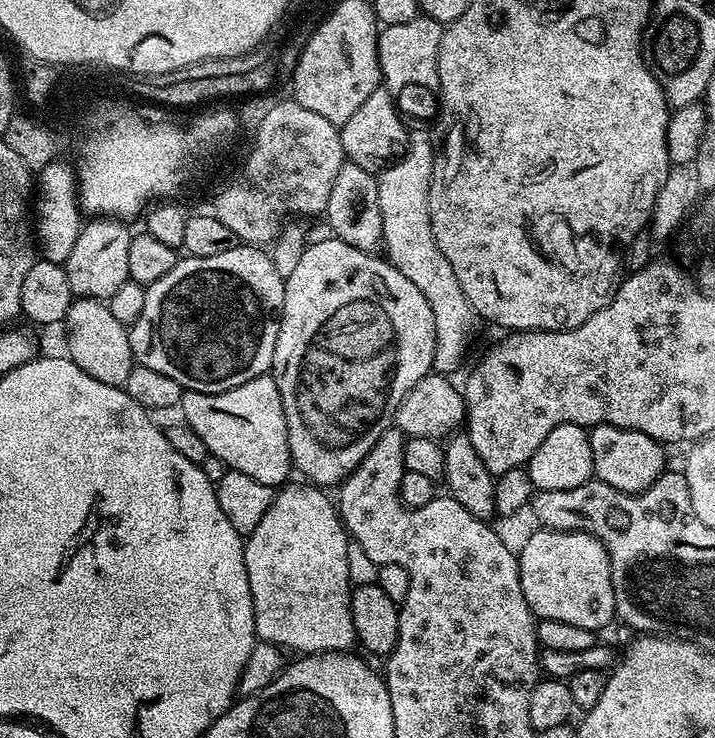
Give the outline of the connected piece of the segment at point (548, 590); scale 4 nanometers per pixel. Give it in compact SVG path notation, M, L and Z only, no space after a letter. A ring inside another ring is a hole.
M541 527L521 548L518 548L520 562L520 581L522 594L526 594L526 602L532 615L540 620L557 620L570 622L570 626L582 626L593 630L601 630L616 616L614 606L614 582L612 567L607 550L598 538L589 532L555 532L552 528Z

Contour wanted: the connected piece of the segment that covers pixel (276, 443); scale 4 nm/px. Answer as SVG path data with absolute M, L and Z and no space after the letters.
M272 375L250 378L250 382L225 392L185 391L178 408L184 411L183 423L189 424L194 434L206 442L209 453L222 458L231 471L273 486L283 485L289 479L288 471L291 473L294 465L286 434L286 414Z

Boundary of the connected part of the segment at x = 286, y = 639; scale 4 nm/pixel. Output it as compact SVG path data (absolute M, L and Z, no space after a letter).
M288 482L283 485L273 495L270 502L270 510L262 514L262 522L254 526L254 530L244 540L244 561L246 562L246 578L250 582L250 594L252 595L252 605L254 606L254 626L256 627L257 641L272 644L275 648L287 650L292 654L303 654L314 656L317 652L347 652L357 643L356 631L354 630L354 618L352 617L352 590L353 583L350 578L350 566L348 565L348 545L350 537L348 530L340 521L340 514L337 505L327 496L323 487L311 482L299 482L292 484Z

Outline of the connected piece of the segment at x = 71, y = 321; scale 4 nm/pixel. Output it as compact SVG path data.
M77 297L64 316L62 328L66 330L66 349L69 359L80 369L107 385L123 387L130 370L135 368L132 344L127 327L110 312L105 301Z

